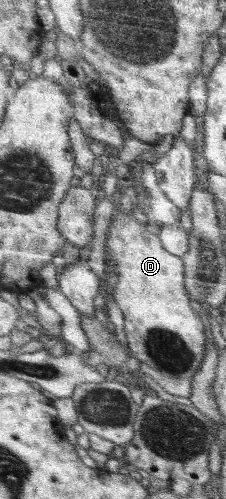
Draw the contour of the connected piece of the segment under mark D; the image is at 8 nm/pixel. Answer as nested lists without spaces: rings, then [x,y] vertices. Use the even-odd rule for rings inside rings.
[[[115,207],[112,221],[107,230],[106,239],[106,277],[110,277],[112,268],[117,270],[117,279],[113,288],[116,304],[124,315],[124,332],[128,341],[131,356],[137,358],[141,364],[159,372],[164,378],[174,380],[190,380],[194,373],[200,370],[206,358],[206,336],[204,324],[198,314],[190,308],[190,300],[185,286],[185,272],[182,260],[160,246],[158,236],[148,232],[132,215],[124,214]]]

